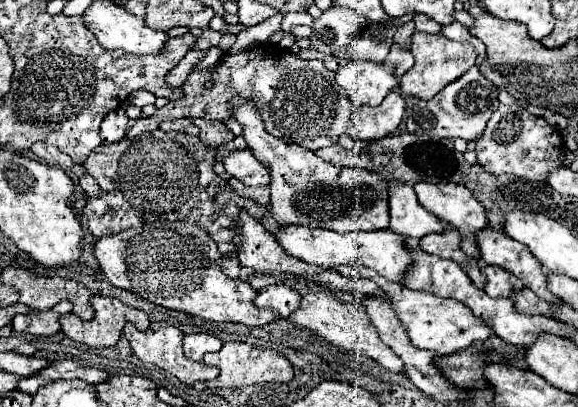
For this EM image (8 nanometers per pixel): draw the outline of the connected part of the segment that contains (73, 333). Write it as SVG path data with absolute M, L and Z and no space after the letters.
M94 296L92 306L96 310L96 316L90 322L84 322L74 314L64 314L60 318L62 332L68 338L84 342L92 348L104 348L114 346L120 340L122 330L128 322L132 322L138 330L146 330L150 326L150 318L146 316L146 312L128 306L118 298Z

